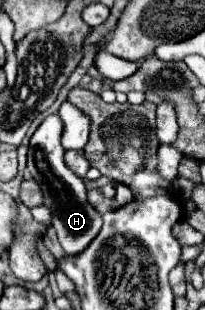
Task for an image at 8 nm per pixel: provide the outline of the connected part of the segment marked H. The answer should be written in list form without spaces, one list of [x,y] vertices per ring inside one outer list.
[[[48,115],[30,139],[28,171],[32,173],[32,179],[40,185],[40,189],[44,193],[42,205],[48,207],[52,213],[52,227],[56,229],[56,235],[58,235],[58,241],[60,241],[64,253],[68,257],[76,257],[100,233],[102,217],[88,201],[84,179],[78,177],[64,163],[64,147],[60,143],[60,135],[62,135],[62,121],[58,119],[58,115]]]

